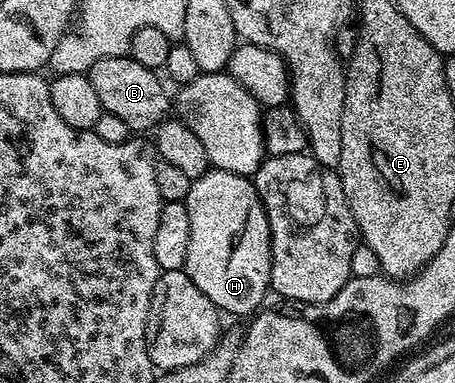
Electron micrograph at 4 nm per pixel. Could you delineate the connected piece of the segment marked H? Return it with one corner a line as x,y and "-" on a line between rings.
211,167
203,176
190,181
184,203
188,219
192,221
192,235
188,237
188,258
184,269
188,278
192,278
194,285
218,307
219,313
231,312
234,316
246,317
257,313
263,307
262,299
266,292
268,296
271,291
272,242
268,214
260,202
253,179

